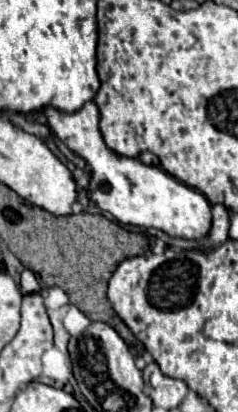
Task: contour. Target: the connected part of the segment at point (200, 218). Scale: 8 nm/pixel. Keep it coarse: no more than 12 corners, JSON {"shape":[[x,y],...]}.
{"shape":[[94,101],[48,107],[52,131],[92,169],[88,197],[124,225],[200,241],[200,191],[106,147]]}

